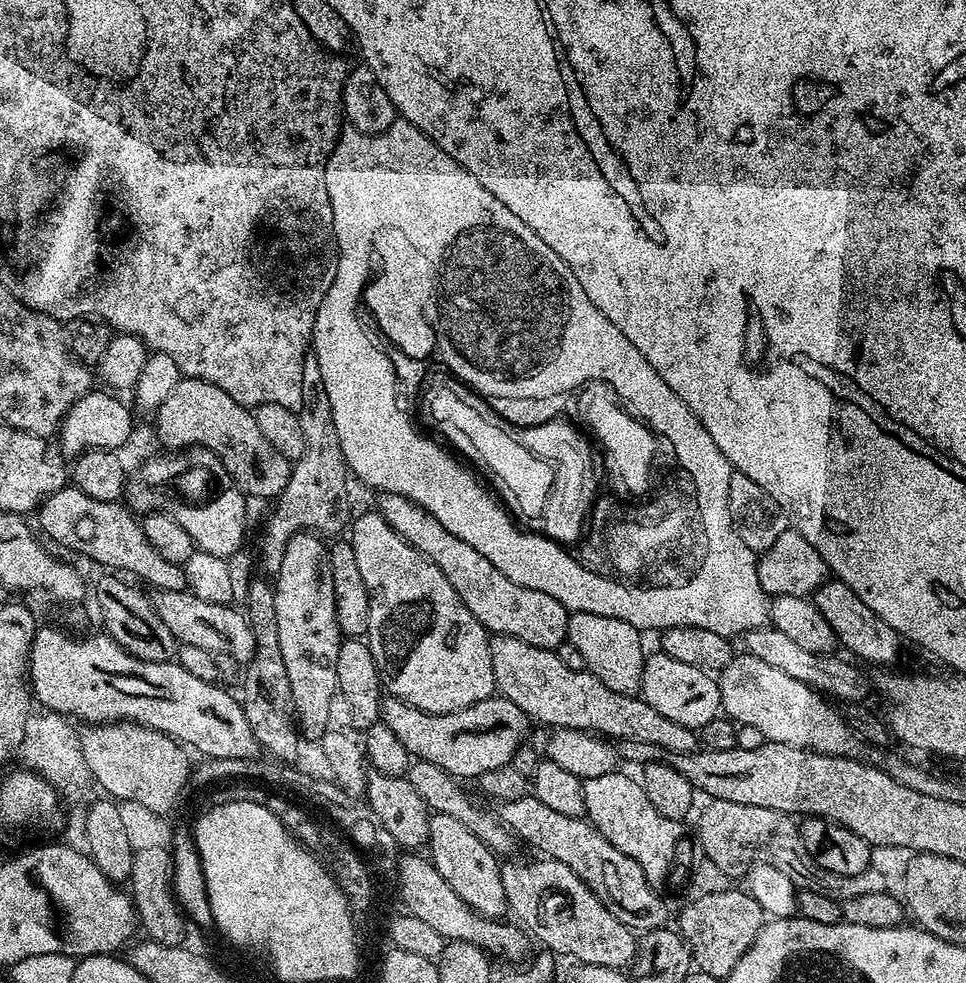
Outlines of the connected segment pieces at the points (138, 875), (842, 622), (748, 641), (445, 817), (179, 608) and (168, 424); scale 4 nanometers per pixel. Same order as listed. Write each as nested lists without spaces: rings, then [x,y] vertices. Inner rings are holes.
[[[149,847],[132,853],[132,869],[126,881],[130,889],[132,904],[136,908],[139,927],[143,935],[159,944],[185,943],[189,921],[181,911],[173,888],[173,853],[168,848]]]
[[[835,578],[825,580],[815,592],[814,601],[823,617],[830,622],[830,627],[837,635],[839,643],[844,648],[848,647],[857,656],[855,657],[857,661],[865,660],[868,664],[888,664],[884,666],[895,665],[892,663],[900,656],[902,638],[890,626],[886,626],[886,622],[882,622],[882,618],[878,618],[878,614],[874,614],[874,610],[870,610],[870,606],[866,606],[866,602],[862,602],[862,598],[858,598],[858,594],[854,594],[854,590],[846,586],[846,582]]]
[[[773,626],[755,628],[744,633],[742,637],[744,643],[743,651],[747,655],[759,658],[769,666],[774,666],[777,670],[782,670],[782,674],[790,674],[790,678],[798,678],[807,688],[815,688],[817,692],[833,701],[867,701],[868,680],[855,668],[855,663],[847,664],[844,660],[839,660],[839,655],[816,655],[807,650],[802,650],[797,643],[789,639],[788,635],[782,634],[781,630]]]
[[[451,814],[433,815],[428,822],[426,844],[427,847],[432,847],[430,859],[438,874],[442,874],[446,882],[450,882],[454,894],[458,894],[458,898],[466,901],[475,912],[483,916],[500,918],[509,911],[506,890],[500,877],[501,865],[497,857],[481,840],[474,838],[474,834],[470,834],[470,830],[466,830],[466,826],[458,822],[458,818]]]
[[[156,590],[151,593],[150,599],[158,618],[170,626],[174,638],[180,644],[198,646],[202,650],[213,654],[225,652],[233,656],[240,666],[247,665],[251,660],[256,643],[252,628],[248,625],[248,617],[232,604],[215,604],[206,602],[206,598],[198,598],[190,590]]]
[[[181,378],[174,386],[174,394],[166,398],[155,409],[156,436],[168,450],[183,450],[200,445],[213,451],[219,467],[228,471],[233,485],[244,493],[245,497],[269,496],[275,498],[286,486],[292,473],[292,464],[270,442],[266,442],[262,430],[258,430],[255,415],[243,408],[226,390],[214,386],[205,380]]]

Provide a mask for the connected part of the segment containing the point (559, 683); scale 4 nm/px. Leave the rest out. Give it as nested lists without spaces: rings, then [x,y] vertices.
[[[493,635],[488,641],[494,678],[499,695],[505,696],[518,710],[527,714],[529,721],[549,724],[549,729],[573,728],[579,732],[599,734],[613,741],[629,740],[630,742],[654,742],[654,746],[662,746],[671,752],[694,752],[698,748],[698,736],[693,729],[678,726],[678,722],[670,722],[663,714],[658,714],[654,706],[650,706],[639,695],[627,696],[610,690],[610,686],[602,686],[592,672],[570,670],[566,662],[551,648],[530,646],[530,642],[522,642],[518,638]]]

